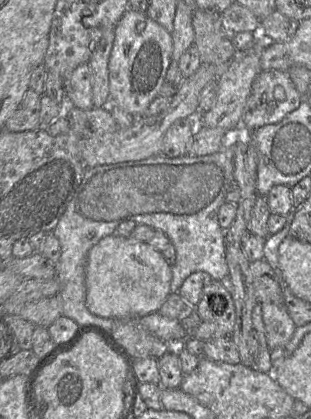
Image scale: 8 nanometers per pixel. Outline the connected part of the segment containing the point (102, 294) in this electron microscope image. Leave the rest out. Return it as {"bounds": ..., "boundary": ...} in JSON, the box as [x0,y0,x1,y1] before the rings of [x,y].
{"bounds":[85,235,172,320],"boundary":[[[110,235],[88,252],[85,269],[86,306],[95,316],[114,320],[139,319],[158,312],[171,293],[172,267],[148,243]]]}

